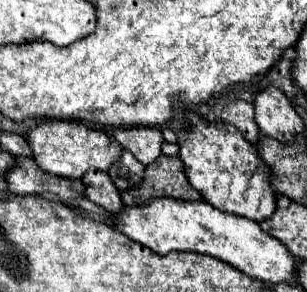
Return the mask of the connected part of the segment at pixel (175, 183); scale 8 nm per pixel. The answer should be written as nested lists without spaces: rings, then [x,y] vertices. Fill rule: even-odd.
[[[164,154],[146,168],[140,188],[122,192],[126,206],[144,206],[154,198],[176,198],[190,202],[202,200],[202,196],[190,186],[180,158],[170,158]]]

